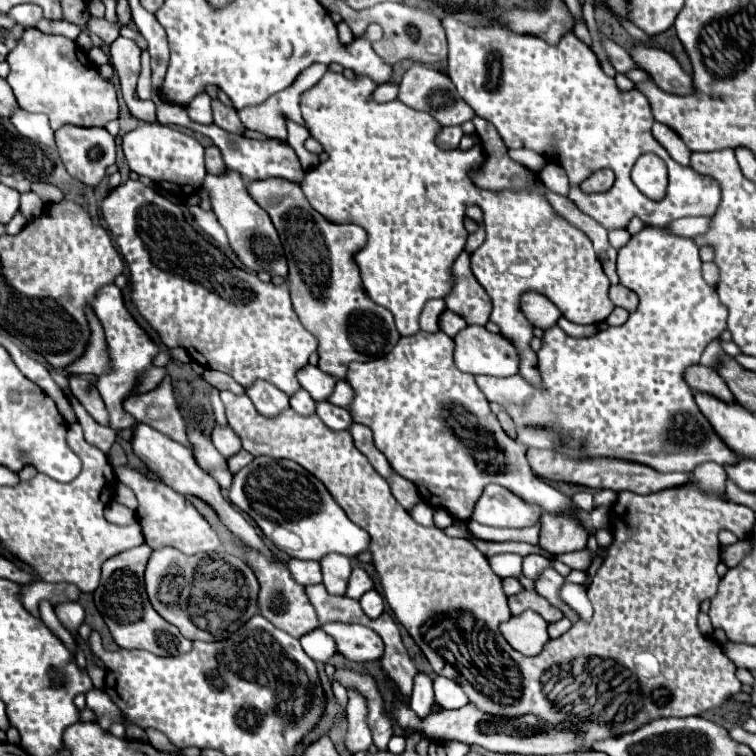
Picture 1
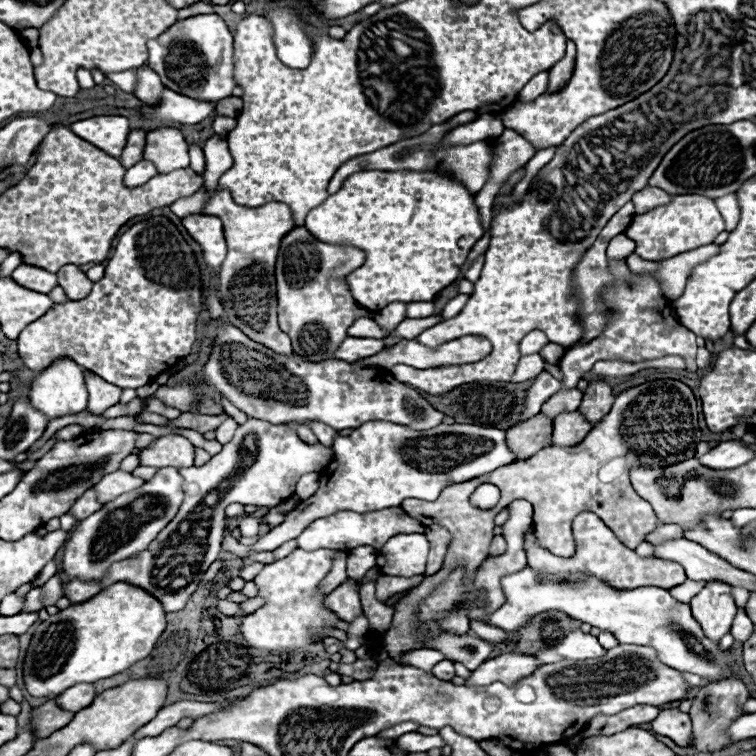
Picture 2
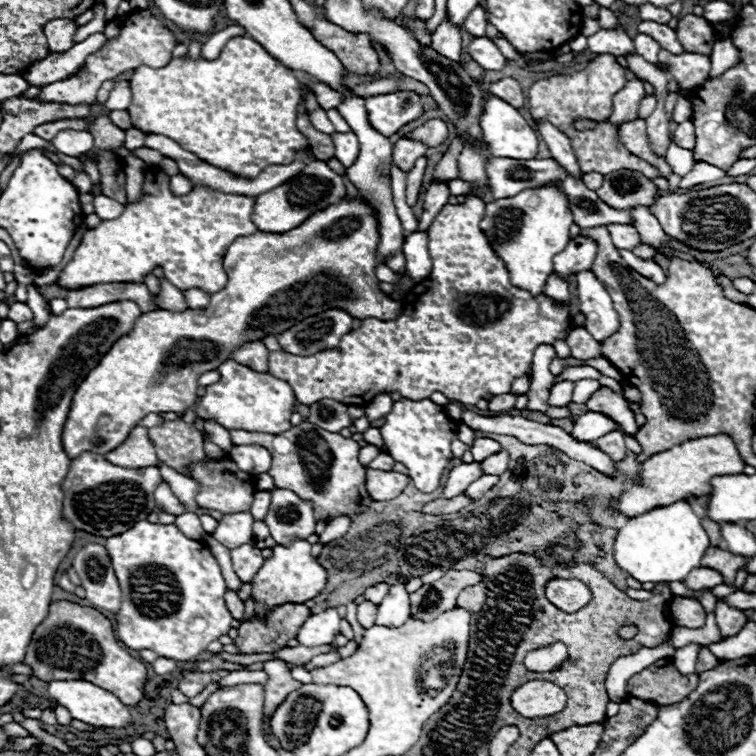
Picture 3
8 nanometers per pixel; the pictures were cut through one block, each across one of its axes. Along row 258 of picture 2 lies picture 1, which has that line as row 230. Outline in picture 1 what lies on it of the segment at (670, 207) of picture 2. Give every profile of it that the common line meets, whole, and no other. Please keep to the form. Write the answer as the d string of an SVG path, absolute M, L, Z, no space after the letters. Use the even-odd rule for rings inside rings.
M646 226L640 234L632 236L630 242L618 250L618 276L620 276L620 284L634 290L640 304L638 310L630 314L628 322L622 326L610 326L606 330L600 330L594 336L588 338L572 338L568 336L558 324L554 324L550 330L544 332L542 336L542 348L538 350L538 370L540 370L540 386L534 386L530 382L526 382L520 374L516 376L508 376L508 378L496 378L496 376L476 376L476 384L478 388L486 394L488 402L498 402L504 410L508 410L510 418L514 422L518 422L520 426L532 426L532 428L542 428L542 430L550 430L562 436L562 446L556 448L556 452L566 454L566 450L574 450L574 454L578 454L578 450L586 450L586 454L590 454L590 458L600 456L600 458L628 458L628 462L642 462L644 466L650 466L658 472L692 472L696 466L700 466L702 462L716 462L720 466L732 466L734 462L740 460L740 456L736 452L732 452L724 440L714 432L714 428L710 426L710 422L706 420L706 416L698 410L694 396L690 398L690 388L684 382L684 370L688 366L692 366L694 362L700 360L704 348L716 340L724 330L726 330L726 316L728 310L726 306L718 300L718 294L712 286L708 286L702 278L702 262L698 256L698 246L694 246L692 238L680 238L674 234L668 234L662 228L654 228L654 226Z

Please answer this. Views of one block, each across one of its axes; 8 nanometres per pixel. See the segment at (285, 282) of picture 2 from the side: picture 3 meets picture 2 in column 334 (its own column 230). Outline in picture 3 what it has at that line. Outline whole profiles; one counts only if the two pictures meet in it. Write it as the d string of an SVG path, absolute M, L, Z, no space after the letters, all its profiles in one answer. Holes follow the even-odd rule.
M360 196L350 200L342 198L330 204L322 212L314 212L310 220L302 226L284 232L254 232L250 236L238 236L234 244L226 250L224 268L228 274L228 284L222 292L210 296L210 308L206 312L194 312L192 308L184 312L156 310L142 314L128 336L118 338L112 348L102 356L100 364L86 376L74 394L68 420L62 430L64 452L74 460L82 452L108 454L120 446L130 430L150 412L178 412L184 414L196 402L198 378L200 374L218 368L226 362L228 352L242 346L244 342L256 342L266 334L280 334L304 318L316 316L320 312L340 308L350 312L350 316L366 320L396 320L402 314L402 302L392 300L380 290L380 282L374 276L378 264L378 216Z

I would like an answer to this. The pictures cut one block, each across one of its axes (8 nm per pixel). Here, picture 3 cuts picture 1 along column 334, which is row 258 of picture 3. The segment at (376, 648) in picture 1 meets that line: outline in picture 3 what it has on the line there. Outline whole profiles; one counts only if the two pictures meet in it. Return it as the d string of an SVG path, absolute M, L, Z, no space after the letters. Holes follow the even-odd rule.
M620 250L620 256L626 260L626 264L630 264L630 268L634 268L636 272L642 272L642 276L646 276L658 284L662 284L662 280L666 280L664 270L654 260L642 260L632 250Z

